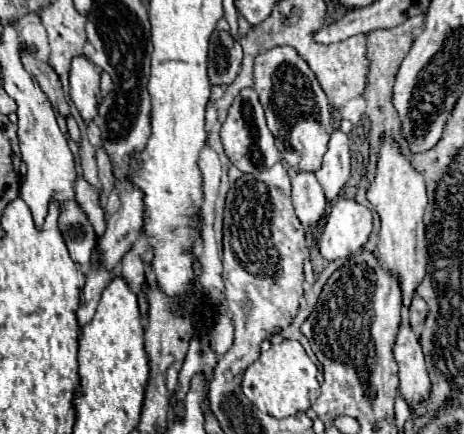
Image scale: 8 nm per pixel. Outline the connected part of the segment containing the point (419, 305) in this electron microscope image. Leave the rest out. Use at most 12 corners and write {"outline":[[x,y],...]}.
{"outline":[[414,295],[408,309],[412,328],[426,320],[428,307]]}

